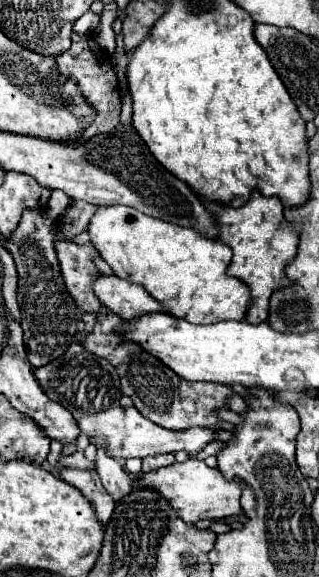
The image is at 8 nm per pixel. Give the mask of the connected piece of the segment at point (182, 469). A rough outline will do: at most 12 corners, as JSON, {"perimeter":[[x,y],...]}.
{"perimeter":[[194,458],[146,472],[156,488],[196,524],[242,514],[238,482]]}

